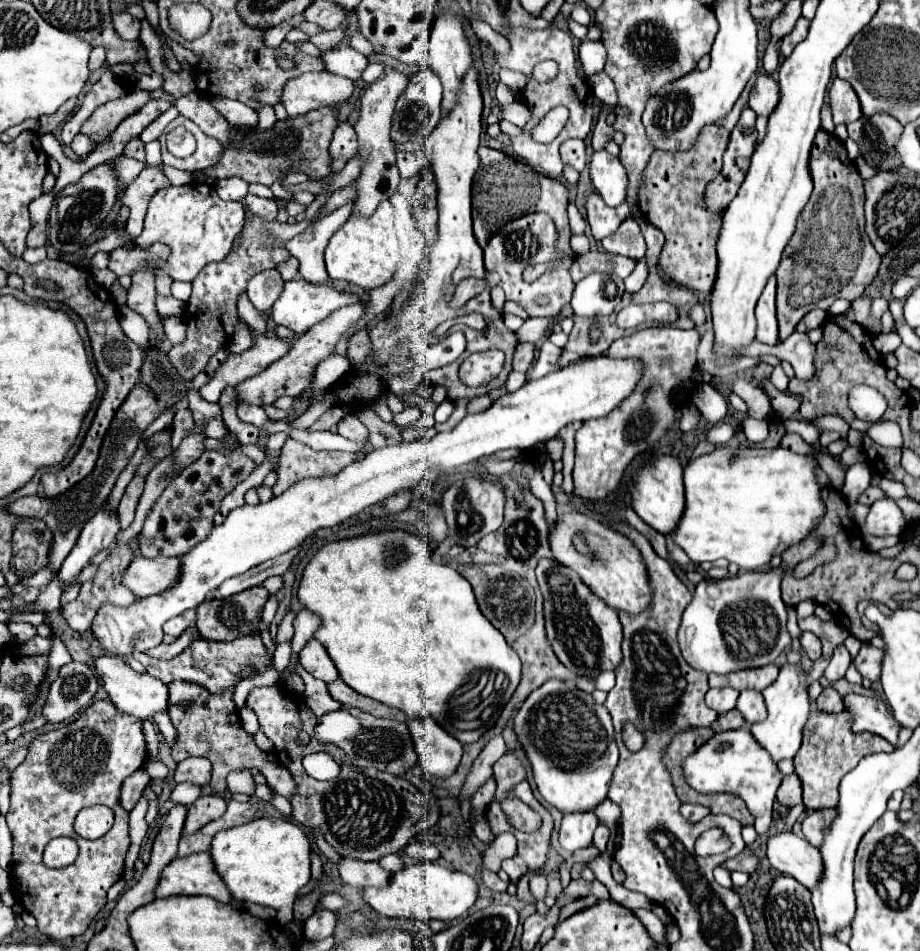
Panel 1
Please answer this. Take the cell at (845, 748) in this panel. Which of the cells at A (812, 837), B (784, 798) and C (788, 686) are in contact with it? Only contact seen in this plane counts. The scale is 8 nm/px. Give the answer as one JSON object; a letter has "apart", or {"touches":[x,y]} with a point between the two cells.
{"A":{"touches":[822,809]},"B":{"touches":[801,785]},"C":{"touches":[802,731]}}

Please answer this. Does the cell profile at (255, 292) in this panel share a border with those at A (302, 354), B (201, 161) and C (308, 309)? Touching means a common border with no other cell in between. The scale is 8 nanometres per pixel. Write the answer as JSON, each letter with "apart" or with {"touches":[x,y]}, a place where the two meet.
{"A":"apart","B":"apart","C":{"touches":[278,298]}}

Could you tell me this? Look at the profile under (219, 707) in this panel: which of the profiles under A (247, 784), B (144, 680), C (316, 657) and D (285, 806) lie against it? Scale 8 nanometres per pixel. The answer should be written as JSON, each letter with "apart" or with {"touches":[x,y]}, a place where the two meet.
{"A":{"touches":[231,771]},"B":{"touches":[168,698]},"C":"apart","D":{"touches":[280,794]}}

